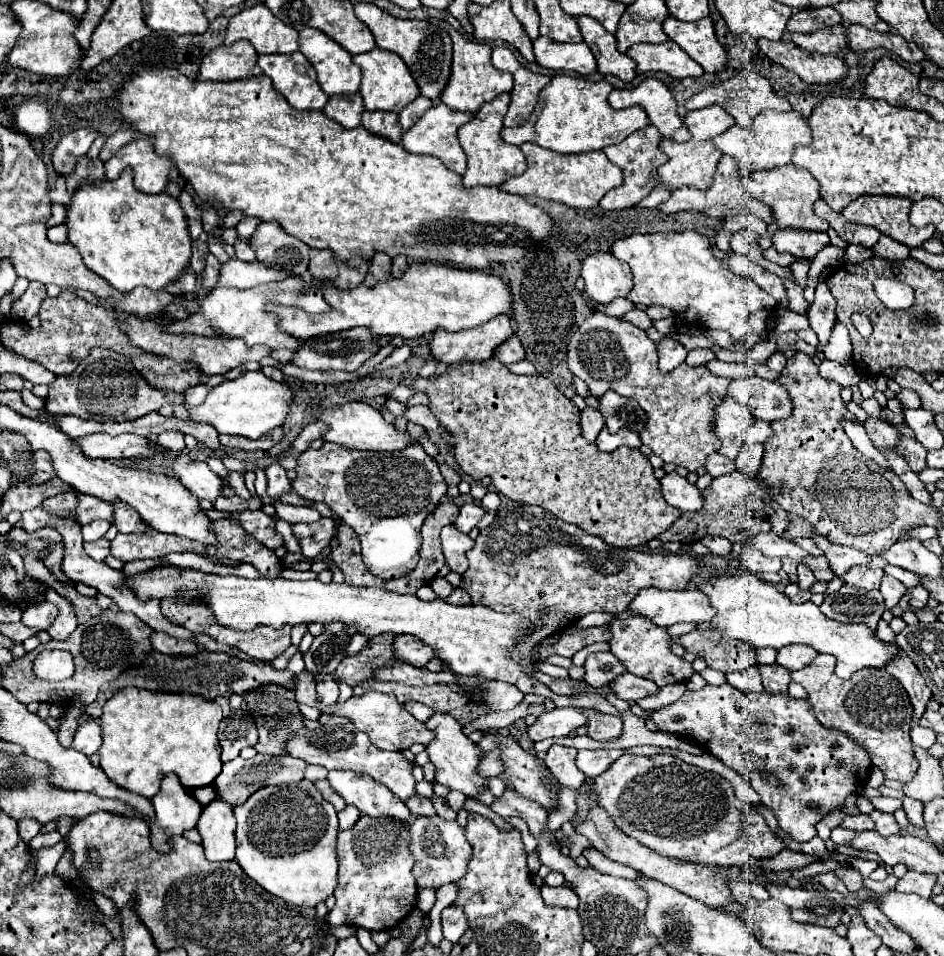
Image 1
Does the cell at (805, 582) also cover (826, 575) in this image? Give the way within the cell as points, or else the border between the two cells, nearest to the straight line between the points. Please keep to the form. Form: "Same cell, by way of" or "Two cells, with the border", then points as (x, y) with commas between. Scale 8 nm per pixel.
Two cells, with the border (802, 562), (804, 564), (807, 564), (813, 570), (813, 573), (816, 577), (816, 581)

